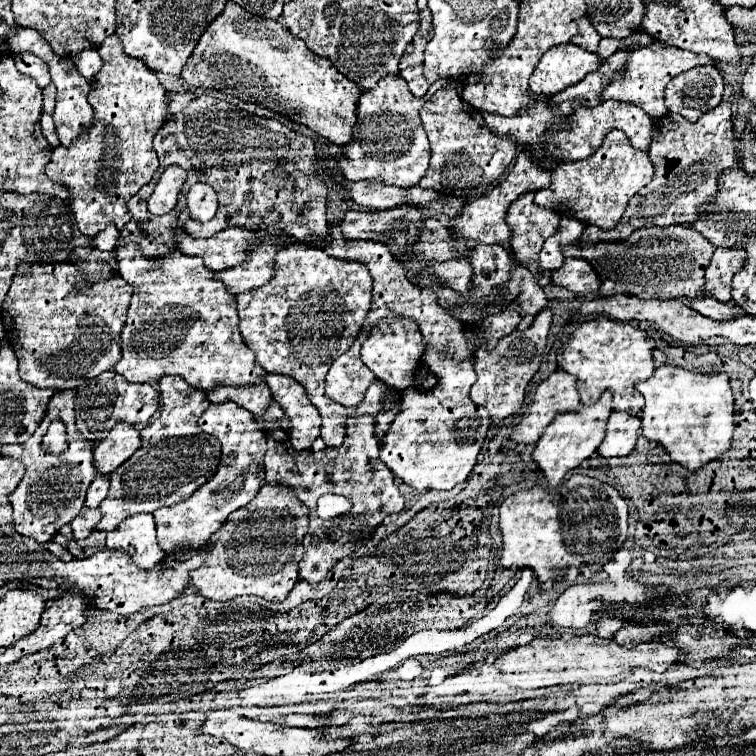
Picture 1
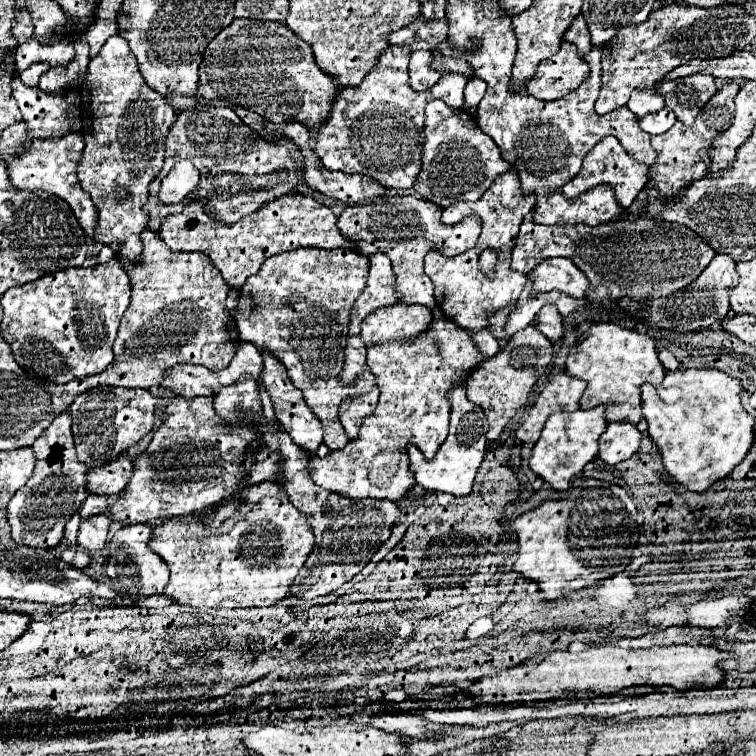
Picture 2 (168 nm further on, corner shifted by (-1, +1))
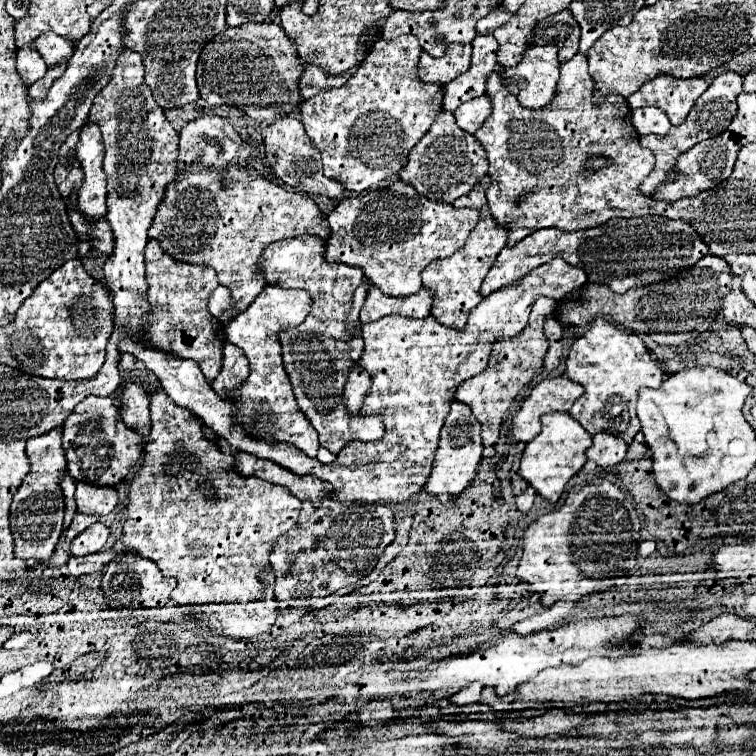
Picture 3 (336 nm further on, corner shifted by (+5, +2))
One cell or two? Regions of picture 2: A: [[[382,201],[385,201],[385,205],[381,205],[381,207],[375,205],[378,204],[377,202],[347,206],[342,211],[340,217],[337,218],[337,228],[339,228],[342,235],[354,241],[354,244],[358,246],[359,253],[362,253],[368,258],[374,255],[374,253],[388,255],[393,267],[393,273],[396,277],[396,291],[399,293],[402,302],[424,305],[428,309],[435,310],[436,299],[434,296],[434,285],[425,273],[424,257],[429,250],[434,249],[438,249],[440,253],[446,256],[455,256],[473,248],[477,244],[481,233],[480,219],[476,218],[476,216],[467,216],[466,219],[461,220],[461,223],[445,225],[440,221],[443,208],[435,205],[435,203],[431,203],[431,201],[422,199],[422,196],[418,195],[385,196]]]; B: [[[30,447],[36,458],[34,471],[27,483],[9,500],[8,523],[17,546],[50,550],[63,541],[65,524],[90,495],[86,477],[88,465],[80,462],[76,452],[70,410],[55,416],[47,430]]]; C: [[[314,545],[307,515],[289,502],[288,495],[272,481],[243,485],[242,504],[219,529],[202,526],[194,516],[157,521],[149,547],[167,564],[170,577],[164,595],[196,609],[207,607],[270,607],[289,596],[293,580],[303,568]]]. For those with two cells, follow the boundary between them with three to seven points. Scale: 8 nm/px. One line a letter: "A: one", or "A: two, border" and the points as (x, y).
A: one
B: one
C: one

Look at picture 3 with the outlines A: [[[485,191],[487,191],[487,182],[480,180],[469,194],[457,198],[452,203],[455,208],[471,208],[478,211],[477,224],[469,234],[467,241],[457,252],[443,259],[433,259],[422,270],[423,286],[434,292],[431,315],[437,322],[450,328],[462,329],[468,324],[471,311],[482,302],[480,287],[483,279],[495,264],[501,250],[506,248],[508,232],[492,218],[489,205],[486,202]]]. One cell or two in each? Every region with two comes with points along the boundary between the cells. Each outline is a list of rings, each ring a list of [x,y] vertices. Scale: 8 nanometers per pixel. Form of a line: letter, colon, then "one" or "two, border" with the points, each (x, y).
A: one

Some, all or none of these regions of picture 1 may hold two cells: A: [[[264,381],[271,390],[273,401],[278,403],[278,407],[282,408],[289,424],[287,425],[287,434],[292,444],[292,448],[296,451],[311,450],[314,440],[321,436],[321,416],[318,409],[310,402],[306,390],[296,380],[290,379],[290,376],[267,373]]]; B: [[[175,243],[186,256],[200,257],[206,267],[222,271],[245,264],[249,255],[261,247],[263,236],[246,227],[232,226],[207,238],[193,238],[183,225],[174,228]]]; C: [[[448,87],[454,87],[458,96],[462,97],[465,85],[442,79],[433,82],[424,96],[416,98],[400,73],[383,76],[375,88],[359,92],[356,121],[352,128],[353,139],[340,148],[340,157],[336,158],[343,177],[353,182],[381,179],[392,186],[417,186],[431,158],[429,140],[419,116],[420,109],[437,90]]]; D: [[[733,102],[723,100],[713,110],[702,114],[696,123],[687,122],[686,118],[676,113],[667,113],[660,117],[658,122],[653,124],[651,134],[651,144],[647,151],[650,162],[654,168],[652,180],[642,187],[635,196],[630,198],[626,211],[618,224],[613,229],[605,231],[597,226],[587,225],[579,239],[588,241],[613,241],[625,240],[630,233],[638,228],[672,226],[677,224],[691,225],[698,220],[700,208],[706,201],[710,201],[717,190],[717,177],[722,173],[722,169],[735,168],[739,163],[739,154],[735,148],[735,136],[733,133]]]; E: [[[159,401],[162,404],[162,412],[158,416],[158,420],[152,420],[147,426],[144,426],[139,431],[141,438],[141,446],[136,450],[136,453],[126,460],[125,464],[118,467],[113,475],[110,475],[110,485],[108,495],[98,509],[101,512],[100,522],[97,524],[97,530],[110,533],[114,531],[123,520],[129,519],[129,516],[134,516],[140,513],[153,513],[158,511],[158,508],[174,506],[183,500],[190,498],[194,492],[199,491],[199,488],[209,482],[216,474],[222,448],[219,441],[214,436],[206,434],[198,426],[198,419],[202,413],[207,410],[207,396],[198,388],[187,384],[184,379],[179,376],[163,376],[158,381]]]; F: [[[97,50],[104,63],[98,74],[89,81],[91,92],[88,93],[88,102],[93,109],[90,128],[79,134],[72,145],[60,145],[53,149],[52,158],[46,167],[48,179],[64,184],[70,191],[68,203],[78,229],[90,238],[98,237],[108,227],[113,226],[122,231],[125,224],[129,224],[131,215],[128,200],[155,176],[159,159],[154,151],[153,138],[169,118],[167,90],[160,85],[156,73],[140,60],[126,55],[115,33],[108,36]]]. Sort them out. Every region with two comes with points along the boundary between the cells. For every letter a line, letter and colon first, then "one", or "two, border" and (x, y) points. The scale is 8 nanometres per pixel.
A: one
B: one
C: one
D: one
E: one
F: one

